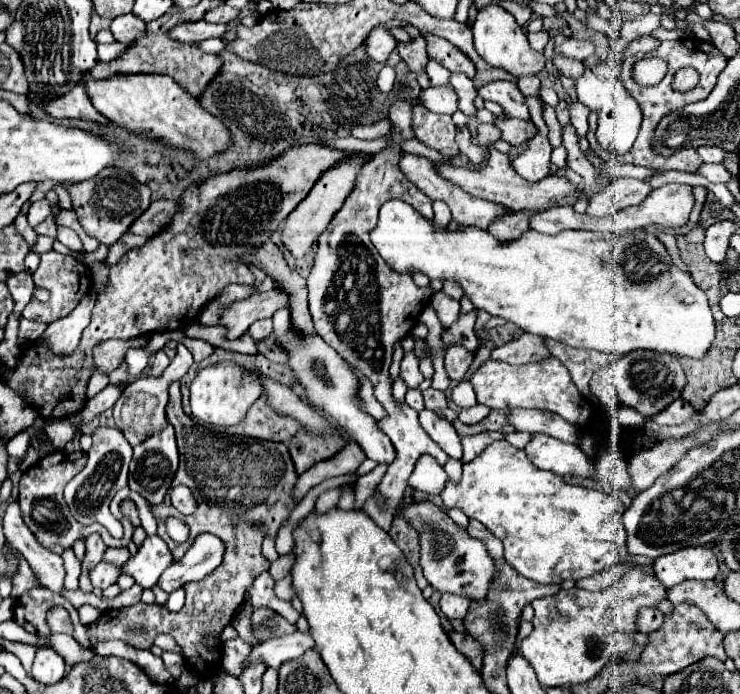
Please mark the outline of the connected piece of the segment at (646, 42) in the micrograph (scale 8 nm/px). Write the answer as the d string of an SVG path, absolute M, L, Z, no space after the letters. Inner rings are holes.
M644 35L644 37L636 39L636 41L632 41L630 47L624 51L624 55L646 55L652 49L656 49L658 45L660 45L658 39L654 39L652 35Z

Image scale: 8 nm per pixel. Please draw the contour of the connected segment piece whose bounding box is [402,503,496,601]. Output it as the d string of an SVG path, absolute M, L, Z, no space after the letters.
M412 503L406 505L402 513L410 519L410 525L414 525L416 531L420 533L422 545L420 565L424 569L424 577L428 579L428 583L440 593L456 593L472 601L482 601L486 597L492 573L496 571L496 565L488 555L486 547L472 539L470 535L466 535L466 531L458 527L434 503Z

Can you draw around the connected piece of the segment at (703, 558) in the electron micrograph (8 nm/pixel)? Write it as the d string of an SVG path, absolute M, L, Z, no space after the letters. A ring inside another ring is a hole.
M686 547L656 559L652 569L664 587L670 589L686 579L714 579L718 575L718 559L706 547Z

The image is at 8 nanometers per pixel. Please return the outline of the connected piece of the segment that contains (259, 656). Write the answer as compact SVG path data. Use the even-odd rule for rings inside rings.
M296 631L292 635L268 639L268 641L260 643L258 647L254 647L252 653L250 653L248 665L254 663L254 661L264 661L264 663L268 663L268 667L278 669L284 661L298 659L304 651L314 649L314 647L316 647L316 643L314 643L310 631L306 631L306 633Z

